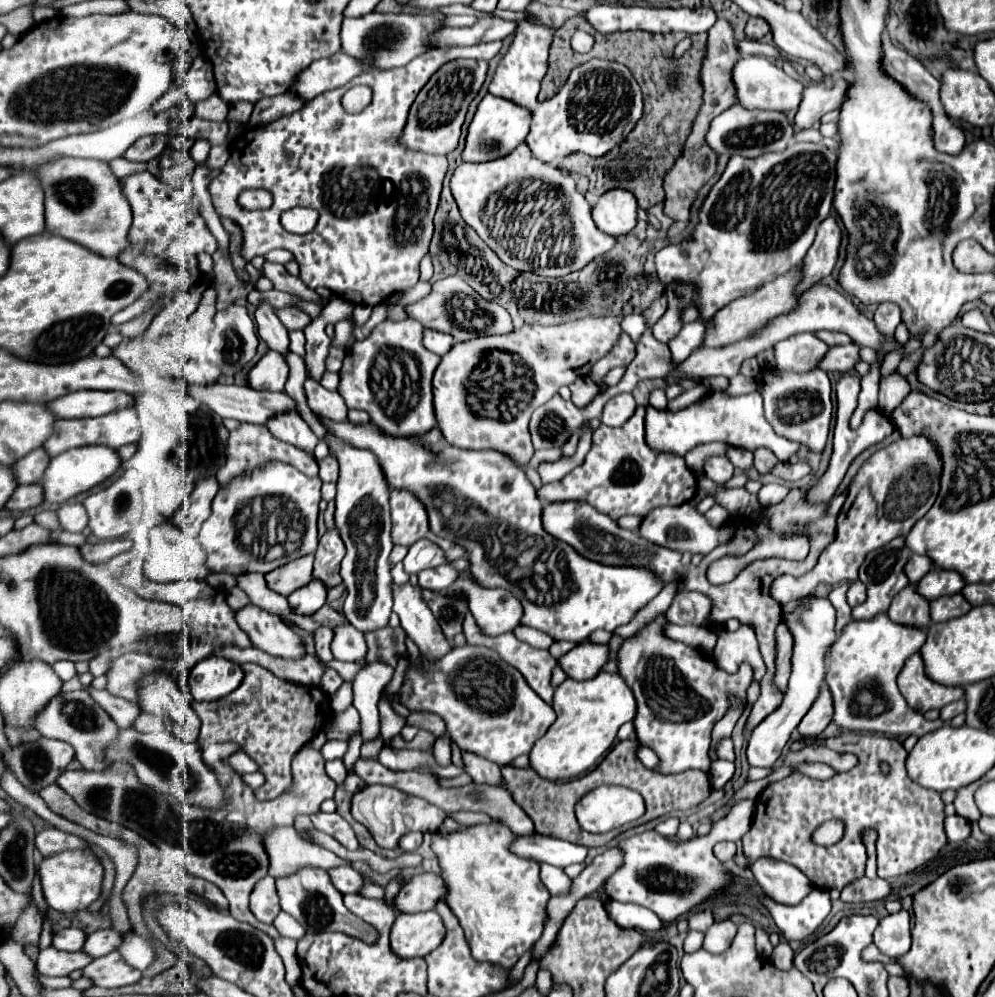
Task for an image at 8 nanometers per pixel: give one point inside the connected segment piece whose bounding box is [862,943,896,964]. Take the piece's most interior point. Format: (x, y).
(871, 953)

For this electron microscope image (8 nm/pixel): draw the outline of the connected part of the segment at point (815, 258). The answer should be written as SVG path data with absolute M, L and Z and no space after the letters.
M826 218L818 226L816 240L802 262L802 280L798 282L796 290L798 294L810 290L822 278L832 274L838 260L838 246L840 246L840 228L834 218Z

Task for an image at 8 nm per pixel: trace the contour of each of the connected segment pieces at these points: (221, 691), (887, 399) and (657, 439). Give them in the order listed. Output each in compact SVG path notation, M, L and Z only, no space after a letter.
M204 658L188 674L190 694L198 702L212 702L228 696L242 682L238 664L224 658Z
M892 372L880 380L880 400L878 408L884 410L884 414L892 414L892 410L904 400L904 396L910 392L910 384L906 376Z
M722 390L710 392L708 396L688 406L686 410L678 410L678 412L670 412L668 408L656 410L654 406L646 406L646 442L650 442L650 446L656 450L676 452L680 456L684 456L688 450L692 450L696 444L702 442L724 442L730 446L746 448L750 452L764 446L770 448L780 462L786 462L798 450L798 444L778 436L770 428L762 412L762 396L758 392L730 396Z

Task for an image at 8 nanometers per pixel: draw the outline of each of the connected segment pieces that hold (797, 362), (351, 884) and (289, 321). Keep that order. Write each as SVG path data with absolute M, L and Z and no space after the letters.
M813 333L796 334L774 346L778 368L792 372L815 369L826 350L828 346L822 344L822 340L818 340Z
M340 866L328 872L332 878L332 884L342 892L342 894L358 894L364 886L364 876L358 874L352 866Z
M278 308L276 316L288 330L302 330L310 322L310 316L298 308Z

